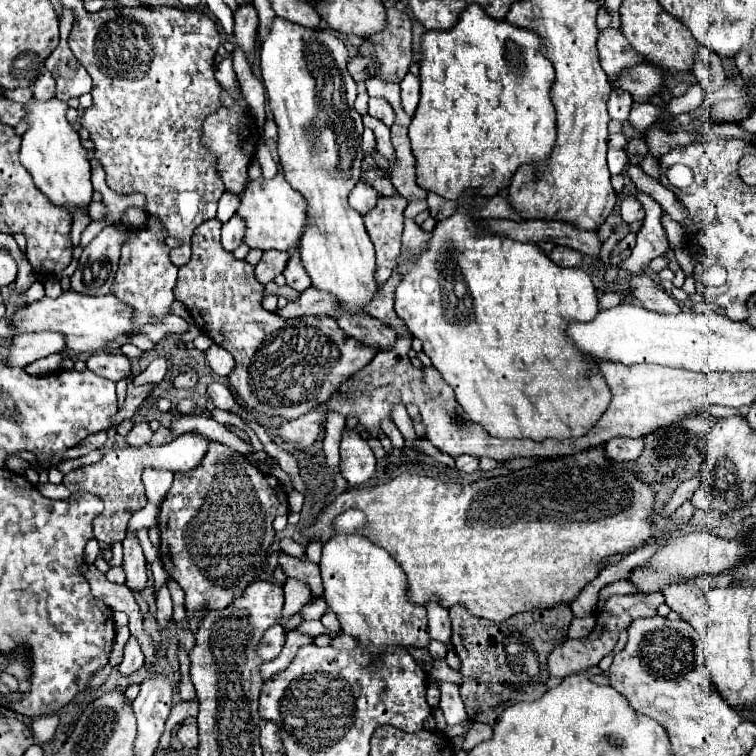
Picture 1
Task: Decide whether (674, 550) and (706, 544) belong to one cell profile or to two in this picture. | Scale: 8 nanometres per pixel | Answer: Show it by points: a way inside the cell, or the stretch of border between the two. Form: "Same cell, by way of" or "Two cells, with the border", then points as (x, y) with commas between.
Same cell, by way of (690, 547)

